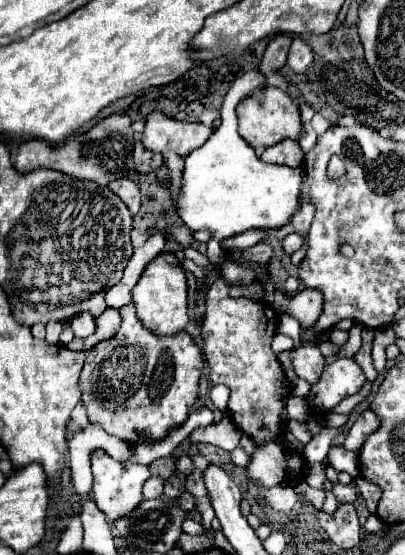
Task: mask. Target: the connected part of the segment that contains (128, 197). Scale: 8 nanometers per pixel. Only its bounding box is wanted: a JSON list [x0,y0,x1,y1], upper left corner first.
[109,177,141,215]

